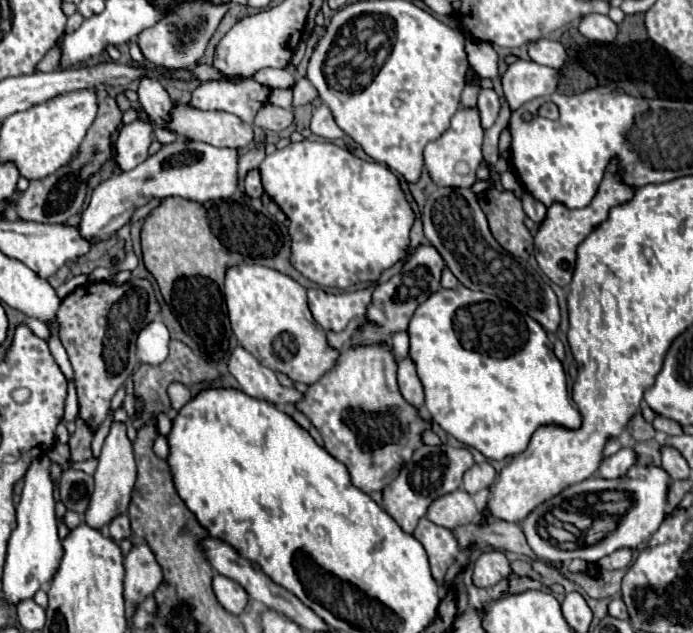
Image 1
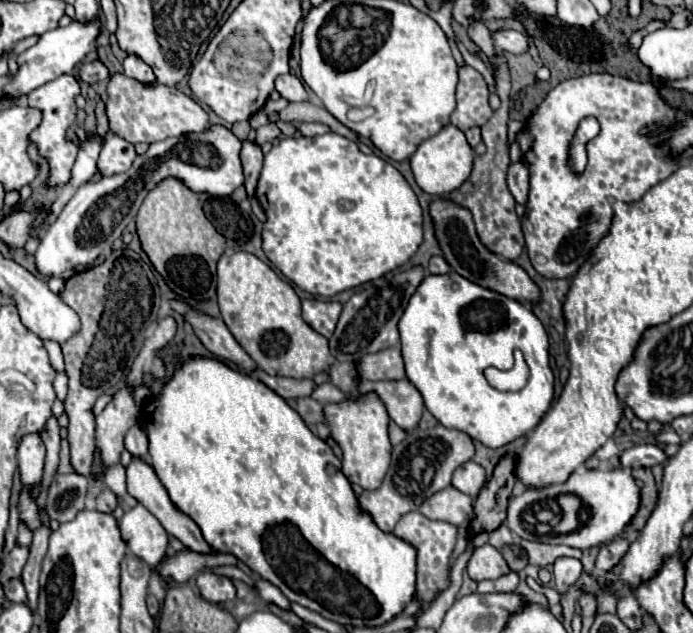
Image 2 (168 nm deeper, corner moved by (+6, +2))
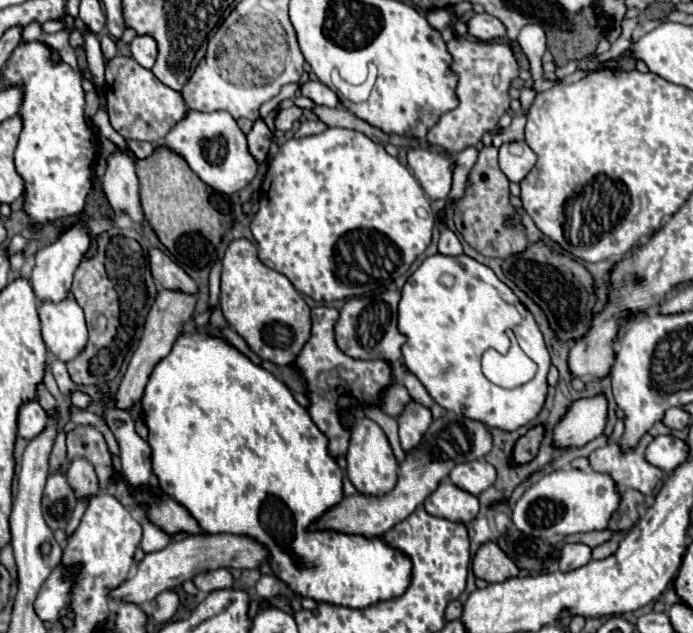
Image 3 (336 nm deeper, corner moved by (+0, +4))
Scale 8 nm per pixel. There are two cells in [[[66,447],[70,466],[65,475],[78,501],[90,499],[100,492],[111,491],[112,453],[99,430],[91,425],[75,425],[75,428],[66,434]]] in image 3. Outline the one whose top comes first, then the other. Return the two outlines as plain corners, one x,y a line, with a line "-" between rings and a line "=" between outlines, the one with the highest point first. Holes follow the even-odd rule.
75,425
66,434
69,461
81,457
89,460
97,474
101,492
111,491
112,453
105,443
105,437
91,425
=
78,457
73,461
69,461
69,463
70,466
65,475
68,484
74,489
78,501
90,499
92,496
100,494
99,480
91,462

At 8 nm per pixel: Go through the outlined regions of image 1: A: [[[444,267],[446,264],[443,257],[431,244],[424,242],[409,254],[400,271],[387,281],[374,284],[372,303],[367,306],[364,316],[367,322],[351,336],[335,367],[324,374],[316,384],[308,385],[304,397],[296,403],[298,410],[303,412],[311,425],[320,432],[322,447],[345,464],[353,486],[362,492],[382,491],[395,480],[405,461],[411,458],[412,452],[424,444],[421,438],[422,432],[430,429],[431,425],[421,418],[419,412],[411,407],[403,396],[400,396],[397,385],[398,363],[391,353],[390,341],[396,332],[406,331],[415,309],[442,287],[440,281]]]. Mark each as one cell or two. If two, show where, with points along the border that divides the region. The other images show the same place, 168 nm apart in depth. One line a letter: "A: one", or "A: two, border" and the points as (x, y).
A: two, border (389, 345), (373, 344), (369, 346), (347, 347)

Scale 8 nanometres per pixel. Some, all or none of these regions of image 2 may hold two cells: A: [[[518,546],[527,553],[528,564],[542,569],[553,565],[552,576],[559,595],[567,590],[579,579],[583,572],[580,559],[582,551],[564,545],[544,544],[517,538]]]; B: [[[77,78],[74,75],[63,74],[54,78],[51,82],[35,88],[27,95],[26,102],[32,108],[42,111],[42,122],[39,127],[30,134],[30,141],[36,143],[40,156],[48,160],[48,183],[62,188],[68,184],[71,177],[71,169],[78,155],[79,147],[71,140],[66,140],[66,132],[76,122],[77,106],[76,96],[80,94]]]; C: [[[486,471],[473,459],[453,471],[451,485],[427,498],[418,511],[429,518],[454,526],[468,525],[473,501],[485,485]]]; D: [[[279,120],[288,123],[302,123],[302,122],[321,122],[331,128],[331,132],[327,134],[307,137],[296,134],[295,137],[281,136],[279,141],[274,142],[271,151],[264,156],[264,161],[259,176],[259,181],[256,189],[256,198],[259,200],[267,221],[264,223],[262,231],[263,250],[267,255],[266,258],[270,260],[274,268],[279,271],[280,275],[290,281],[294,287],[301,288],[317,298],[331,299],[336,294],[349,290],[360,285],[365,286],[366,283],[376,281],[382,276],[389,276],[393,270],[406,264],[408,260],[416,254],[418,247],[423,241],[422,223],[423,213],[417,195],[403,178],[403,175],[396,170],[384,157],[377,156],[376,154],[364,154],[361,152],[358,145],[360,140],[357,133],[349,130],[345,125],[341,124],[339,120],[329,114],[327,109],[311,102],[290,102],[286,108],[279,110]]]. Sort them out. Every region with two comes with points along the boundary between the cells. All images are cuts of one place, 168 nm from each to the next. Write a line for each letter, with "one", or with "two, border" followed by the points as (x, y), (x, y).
A: two, border (579, 560), (575, 557), (559, 557), (551, 564)
B: one
C: two, border (451, 485), (454, 485), (473, 499)
D: two, border (331, 131), (344, 136), (357, 142)

